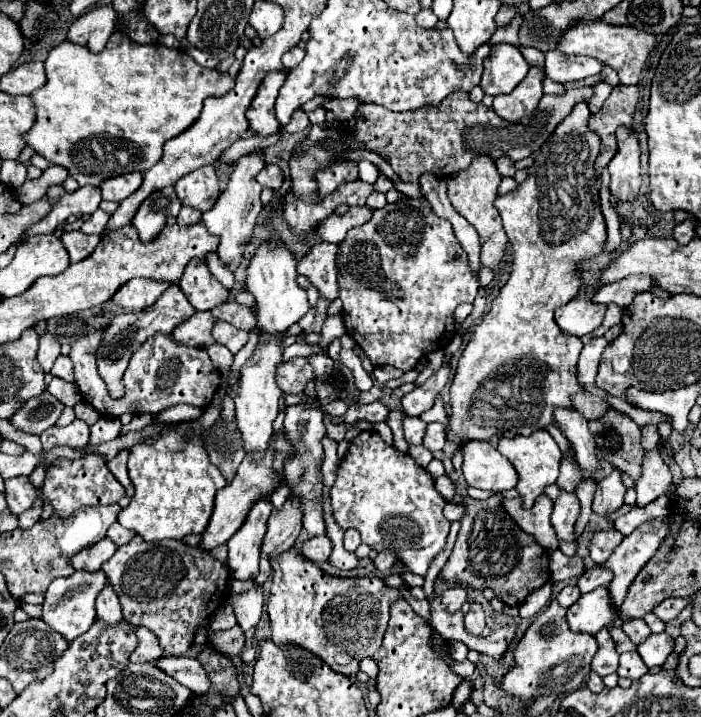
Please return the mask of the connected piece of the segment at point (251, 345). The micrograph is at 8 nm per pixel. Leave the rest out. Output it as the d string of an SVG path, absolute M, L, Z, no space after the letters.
M256 327L252 328L249 332L249 339L244 348L240 350L235 356L231 366L231 371L240 374L242 366L250 359L254 348L256 347L259 340L259 335L256 332Z

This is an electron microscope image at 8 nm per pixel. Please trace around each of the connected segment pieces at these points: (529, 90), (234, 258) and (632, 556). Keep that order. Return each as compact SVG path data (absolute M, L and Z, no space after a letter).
M530 66L526 78L510 94L494 98L492 104L494 112L508 122L518 122L520 118L530 116L544 94L542 80L544 80L544 70L540 66Z
M258 152L244 154L236 162L234 174L230 174L228 186L220 194L216 206L212 210L208 210L208 212L202 214L202 220L204 220L206 228L212 234L220 236L218 256L228 266L228 270L232 270L232 272L240 266L242 256L244 256L244 250L246 250L246 242L244 240L250 240L252 238L254 228L256 228L256 222L258 222L258 214L262 212L262 202L260 202L260 190L262 190L262 186L256 182L256 174L264 166L266 166L266 162L264 162L264 156L262 154L258 154Z
M670 516L656 518L654 522L644 522L642 526L638 526L638 530L626 536L608 558L604 566L614 572L614 580L608 584L608 590L616 608L620 608L630 582L636 578L638 570L642 570L642 566L652 558L666 534L670 534Z

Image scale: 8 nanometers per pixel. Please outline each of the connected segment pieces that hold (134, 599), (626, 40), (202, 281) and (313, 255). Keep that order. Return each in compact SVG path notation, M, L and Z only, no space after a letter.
M134 536L128 544L116 550L116 554L102 566L102 570L120 598L124 618L134 626L146 626L148 630L152 630L158 636L166 656L184 656L194 644L196 630L200 626L210 630L210 616L218 610L218 604L222 606L228 600L228 590L230 590L228 566L212 558L210 552L198 546L188 546L182 540L146 542L140 536Z
M578 22L572 26L564 36L562 42L556 46L556 50L564 54L584 54L584 56L594 56L612 70L618 72L620 84L626 86L636 86L640 84L640 74L648 66L648 56L656 46L656 36L644 30L636 30L632 26L614 26L608 22Z
M192 260L186 266L178 286L186 294L188 302L200 312L228 302L228 290L210 274L208 266L202 260Z
M320 242L298 262L298 274L306 276L310 284L326 300L338 298L338 266L336 266L336 244Z

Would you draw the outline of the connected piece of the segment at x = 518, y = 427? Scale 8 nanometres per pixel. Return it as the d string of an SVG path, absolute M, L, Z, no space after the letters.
M580 102L564 122L560 122L548 142L534 154L534 164L528 176L512 192L498 196L498 208L508 240L514 248L512 272L500 294L494 298L490 312L474 328L462 356L458 358L456 376L450 386L450 430L448 440L462 446L470 440L490 440L494 434L522 434L528 436L536 430L554 424L554 408L570 408L570 396L580 392L576 380L576 362L582 350L582 340L568 336L554 322L554 310L570 302L580 286L580 264L600 254L606 242L606 222L600 212L600 196L596 188L594 158L600 152L598 136L588 130L590 110Z

